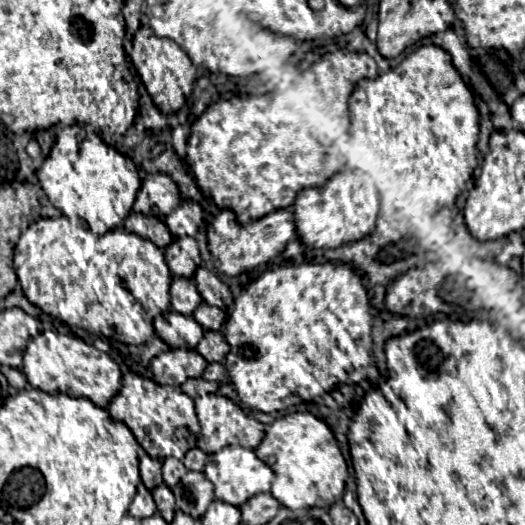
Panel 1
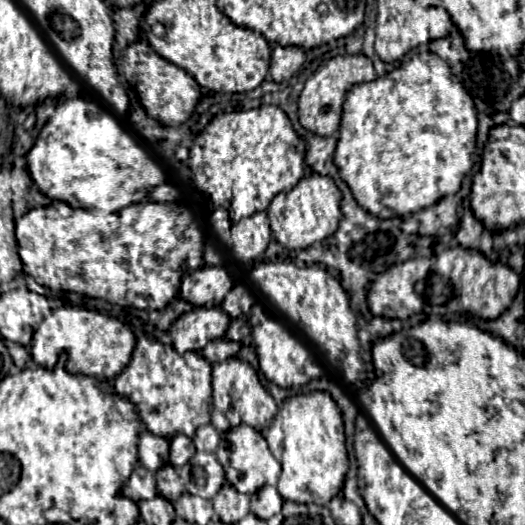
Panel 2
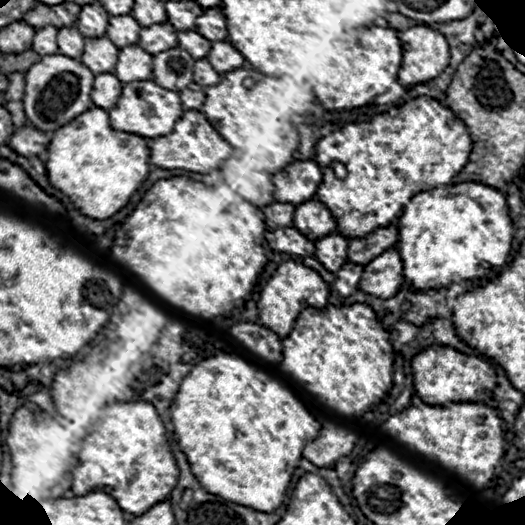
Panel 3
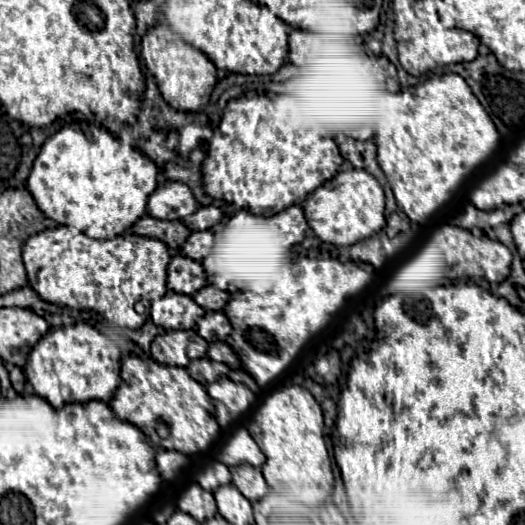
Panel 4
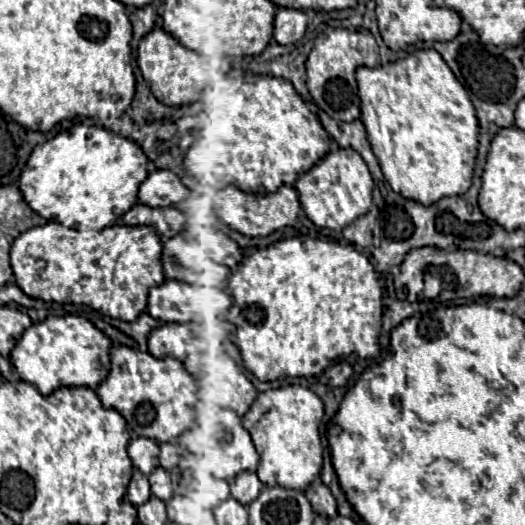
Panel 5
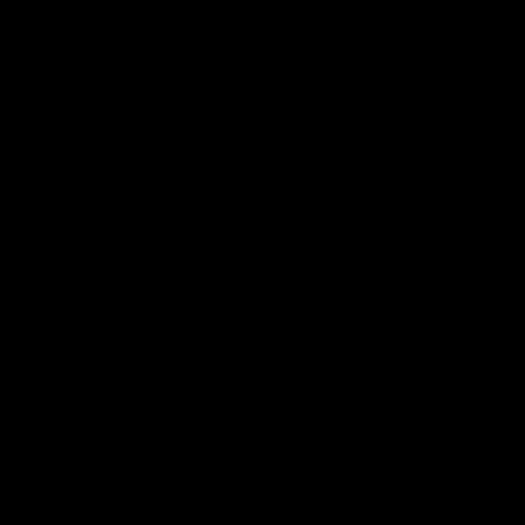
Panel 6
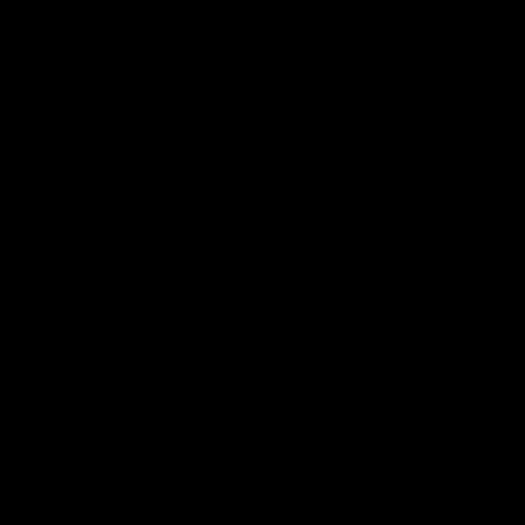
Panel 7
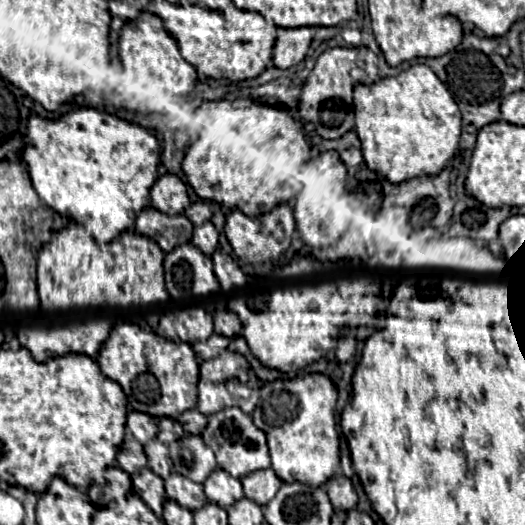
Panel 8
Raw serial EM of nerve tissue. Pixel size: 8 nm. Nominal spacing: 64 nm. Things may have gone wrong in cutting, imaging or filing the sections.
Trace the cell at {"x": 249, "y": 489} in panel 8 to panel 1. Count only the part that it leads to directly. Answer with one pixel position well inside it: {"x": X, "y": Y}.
{"x": 259, "y": 510}

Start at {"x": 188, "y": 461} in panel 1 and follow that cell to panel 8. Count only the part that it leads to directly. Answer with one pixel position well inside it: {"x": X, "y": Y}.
{"x": 193, "y": 422}

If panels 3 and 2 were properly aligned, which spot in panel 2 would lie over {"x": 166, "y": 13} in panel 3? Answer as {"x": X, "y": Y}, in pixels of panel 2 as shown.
{"x": 171, "y": 521}

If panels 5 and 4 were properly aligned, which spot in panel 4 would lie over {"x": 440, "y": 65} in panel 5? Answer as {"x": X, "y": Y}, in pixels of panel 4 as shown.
{"x": 461, "y": 89}

